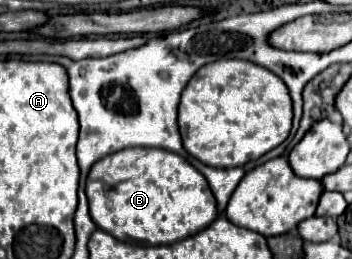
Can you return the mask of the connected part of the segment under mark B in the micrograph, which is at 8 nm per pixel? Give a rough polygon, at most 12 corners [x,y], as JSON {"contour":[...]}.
{"contour":[[127,147],[85,193],[125,243],[175,243],[217,215],[181,155]]}

